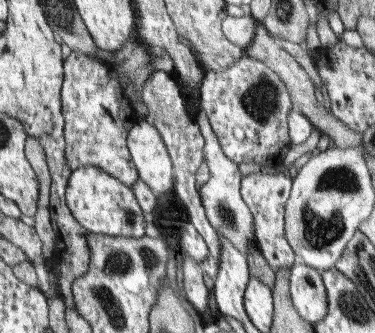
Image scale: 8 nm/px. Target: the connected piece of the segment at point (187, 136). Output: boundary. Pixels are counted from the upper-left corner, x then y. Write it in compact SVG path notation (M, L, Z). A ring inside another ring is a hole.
M162 70L153 72L142 85L142 101L144 101L149 115L145 121L159 130L166 148L170 149L176 173L176 194L186 207L190 222L205 240L205 244L208 245L209 253L203 260L203 269L206 269L207 275L214 279L222 256L222 249L220 249L222 242L219 241L216 229L211 225L211 221L207 217L200 191L197 190L197 181L195 180L195 173L197 173L198 167L204 161L204 137L196 121L187 118L183 100L180 98L180 87L174 80L173 74Z

